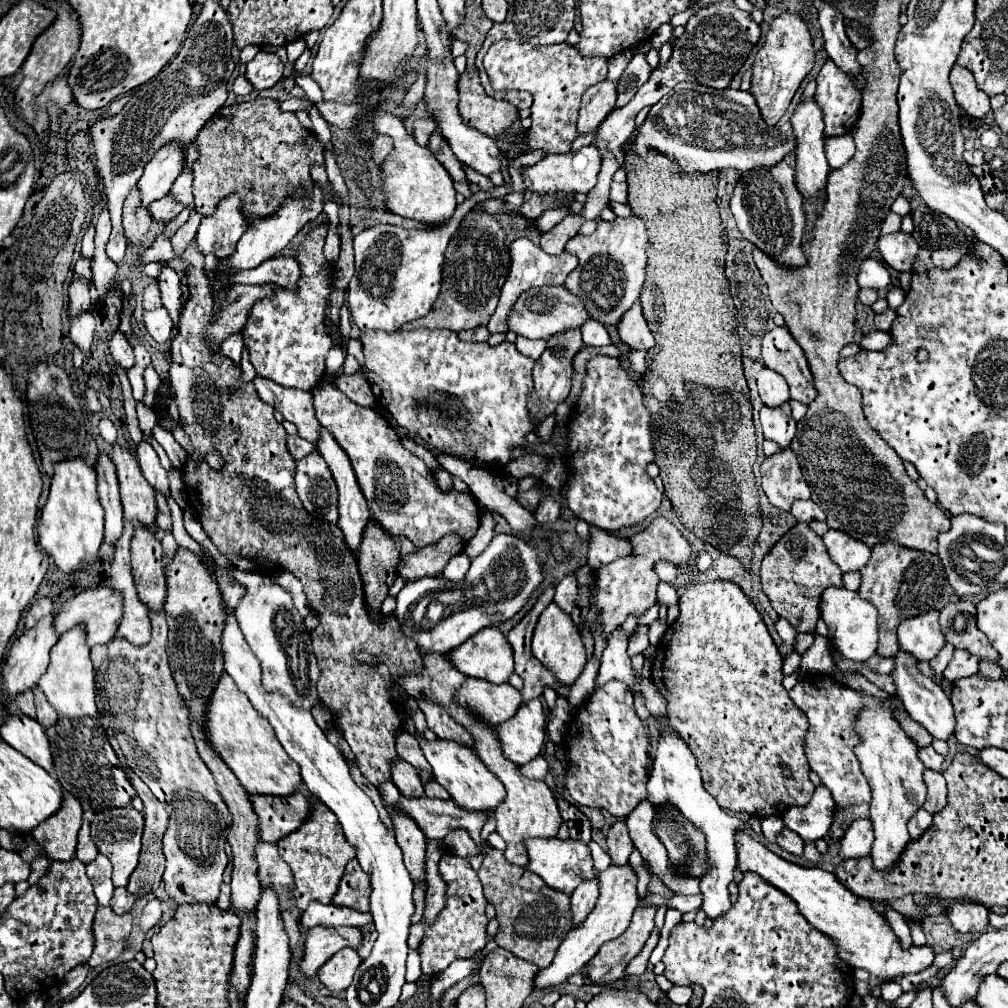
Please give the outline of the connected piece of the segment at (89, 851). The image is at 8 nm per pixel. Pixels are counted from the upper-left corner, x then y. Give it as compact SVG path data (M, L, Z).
M84 821L84 823L82 823L82 829L80 829L80 833L78 833L76 857L78 857L82 863L90 863L96 855L98 855L98 849L96 849L96 845L94 845L92 839L90 839L90 827L88 827L88 823Z

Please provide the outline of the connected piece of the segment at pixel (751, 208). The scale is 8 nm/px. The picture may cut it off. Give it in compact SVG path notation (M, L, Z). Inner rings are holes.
M786 157L786 161L780 161L780 165L774 165L774 169L760 167L744 173L730 201L730 209L740 233L770 259L790 269L806 267L808 263L806 255L802 253L802 237L806 231L804 197L794 181L794 165L794 157Z

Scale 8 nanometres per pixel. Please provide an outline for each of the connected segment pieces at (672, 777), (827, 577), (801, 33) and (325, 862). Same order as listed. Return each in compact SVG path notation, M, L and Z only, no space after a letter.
M664 729L664 733L660 735L660 741L658 741L658 749L656 749L656 757L654 757L654 767L652 767L650 781L648 781L648 799L650 799L652 805L660 805L664 801L674 803L706 835L710 871L700 879L700 891L704 895L704 901L702 901L700 909L712 921L722 917L732 907L728 885L732 881L732 873L734 873L734 867L736 867L734 833L743 828L746 823L742 819L738 819L738 817L730 817L708 795L708 791L702 787L700 771L696 767L696 759L692 757L688 745L684 745L680 741L680 737L674 731L670 731L670 729Z
M798 523L792 527L764 557L762 569L762 589L770 599L774 611L784 617L798 633L814 633L818 617L818 601L826 587L842 587L842 573L838 565L828 557L822 537L818 537L808 525Z
M790 13L774 19L766 35L766 43L758 51L756 61L752 65L752 87L750 87L750 93L754 95L766 125L776 125L780 121L796 89L800 87L802 79L810 73L812 67L814 67L814 47L808 25L798 15L790 15Z
M312 797L312 811L308 821L304 823L304 827L298 829L298 833L292 833L280 839L278 851L280 851L280 857L292 869L292 875L294 875L292 897L300 913L304 913L310 901L320 901L324 905L332 901L334 893L338 891L338 883L342 879L346 863L356 855L356 849L352 849L352 845L344 841L344 833L340 833L340 825L336 825L336 817L332 817L332 813L324 809L324 805L314 801L314 797Z

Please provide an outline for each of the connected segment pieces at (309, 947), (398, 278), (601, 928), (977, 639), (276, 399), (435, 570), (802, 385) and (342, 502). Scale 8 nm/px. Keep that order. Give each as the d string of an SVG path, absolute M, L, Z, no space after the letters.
M310 929L304 941L304 957L300 961L302 977L310 979L318 973L318 969L340 949L352 947L356 949L362 943L360 929Z
M542 151L522 153L508 171L506 181L500 187L478 191L472 197L466 197L464 203L457 205L454 214L438 229L404 229L396 225L376 225L354 235L354 277L348 285L348 307L352 321L360 331L386 331L392 333L404 323L410 323L418 317L424 317L440 293L440 265L444 265L444 249L460 227L460 221L474 205L486 199L502 199L508 193L524 193L522 169L534 165L544 157Z
M610 865L606 871L602 871L598 875L598 883L600 883L600 897L596 901L594 911L586 917L584 925L572 929L568 933L568 937L564 939L564 943L558 947L556 957L552 961L550 967L540 969L536 975L536 987L552 987L552 985L560 985L564 983L572 973L578 973L584 969L584 965L598 953L598 949L606 943L612 941L616 937L620 937L626 927L630 925L632 913L638 905L638 895L636 895L636 873L630 865Z
M972 601L948 603L940 611L940 627L946 641L956 649L966 649L978 659L998 661L996 649L992 649L990 641L976 627L976 605Z
M262 377L254 379L254 387L258 397L264 403L272 405L276 411L280 411L286 421L294 423L298 429L298 435L310 441L316 449L316 441L320 437L320 423L314 417L312 393L300 391L300 389L288 389Z
M444 537L434 545L418 549L416 553L400 559L396 573L404 581L418 581L422 577L438 577L446 567L448 559L464 549L460 537Z
M774 327L764 335L762 359L768 369L774 369L786 379L790 399L804 405L810 405L816 399L816 389L812 385L812 373L804 351L786 327Z
M322 429L322 433L324 433L324 437L320 437L320 455L328 463L328 467L332 471L332 477L338 485L338 513L340 513L338 527L344 535L344 541L346 541L348 549L352 551L352 555L356 555L356 551L360 547L360 541L362 541L362 535L364 535L364 527L370 521L370 513L368 513L364 495L360 493L360 487L356 485L356 477L352 473L352 467L350 467L350 461L346 457L346 453L342 453L342 449L336 445L336 439L326 429Z

